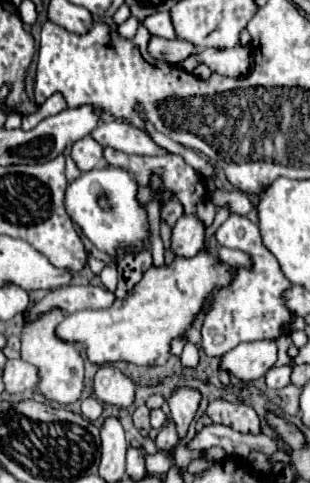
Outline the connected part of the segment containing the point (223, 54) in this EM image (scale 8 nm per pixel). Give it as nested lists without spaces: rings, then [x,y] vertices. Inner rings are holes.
[[[234,46],[234,48],[224,48],[224,50],[216,50],[216,48],[204,48],[194,52],[194,56],[188,56],[186,60],[182,60],[182,64],[174,64],[176,68],[182,68],[186,72],[192,72],[198,64],[206,64],[212,72],[222,74],[222,76],[230,76],[230,78],[240,78],[246,76],[252,70],[252,52],[244,46]]]

